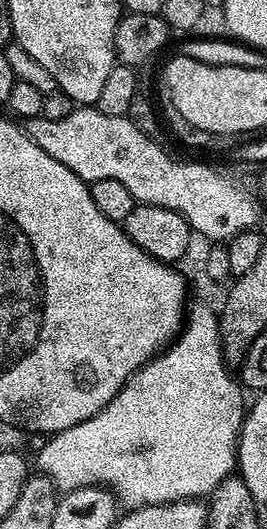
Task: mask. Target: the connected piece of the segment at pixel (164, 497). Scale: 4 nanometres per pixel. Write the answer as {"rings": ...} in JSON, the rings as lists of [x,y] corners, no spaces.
{"rings":[[[196,305],[193,309],[191,306],[187,310],[186,320],[180,332],[176,334],[171,344],[142,366],[118,391],[118,395],[114,395],[114,399],[110,399],[110,403],[106,403],[106,407],[102,407],[102,411],[98,411],[98,415],[94,415],[74,427],[66,427],[66,431],[51,434],[45,440],[48,442],[36,453],[36,465],[40,468],[37,470],[53,481],[57,490],[60,491],[81,489],[82,487],[110,487],[111,492],[118,498],[119,504],[128,509],[140,509],[144,505],[165,505],[171,501],[207,498],[218,487],[218,483],[222,483],[226,478],[233,476],[238,465],[236,459],[238,442],[236,440],[240,437],[240,424],[243,421],[245,424],[246,421],[245,390],[239,380],[233,374],[231,377],[228,372],[230,372],[230,369],[224,360],[224,352],[220,342],[220,318],[217,310],[211,309],[208,305]]]}

